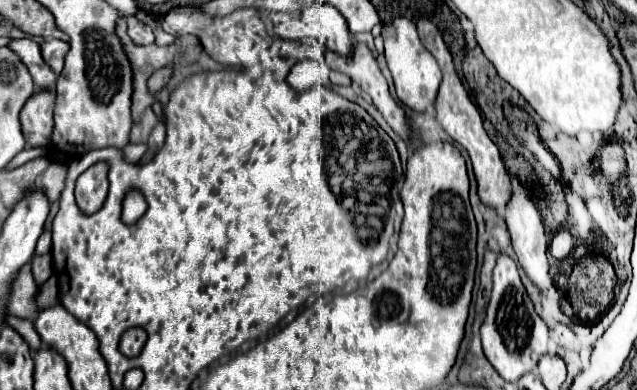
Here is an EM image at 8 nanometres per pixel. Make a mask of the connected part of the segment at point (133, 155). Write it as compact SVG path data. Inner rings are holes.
M130 143L128 147L124 147L122 151L124 151L124 155L126 155L126 159L128 161L132 161L132 163L138 163L140 161L140 157L146 153L146 145L136 145L136 143Z

